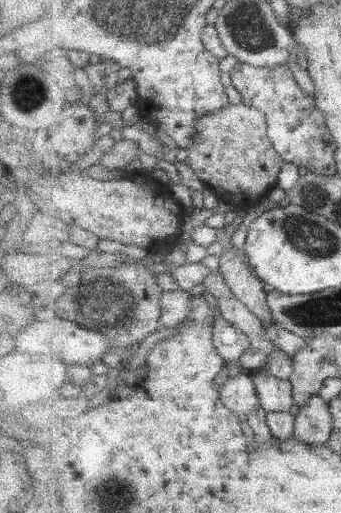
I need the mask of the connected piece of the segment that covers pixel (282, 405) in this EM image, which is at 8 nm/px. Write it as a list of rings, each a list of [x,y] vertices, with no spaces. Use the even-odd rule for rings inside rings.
[[[260,370],[253,380],[260,398],[260,405],[267,412],[290,412],[295,403],[294,389],[290,381],[268,375],[265,370]]]

